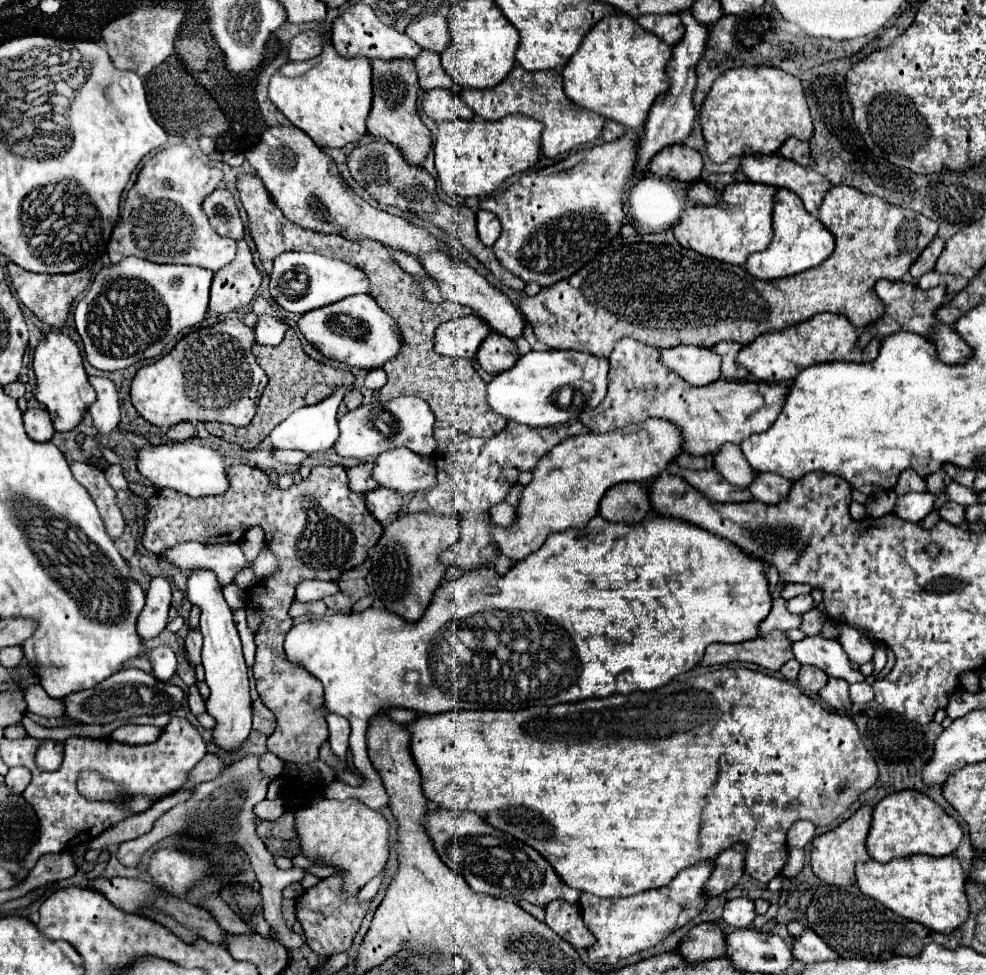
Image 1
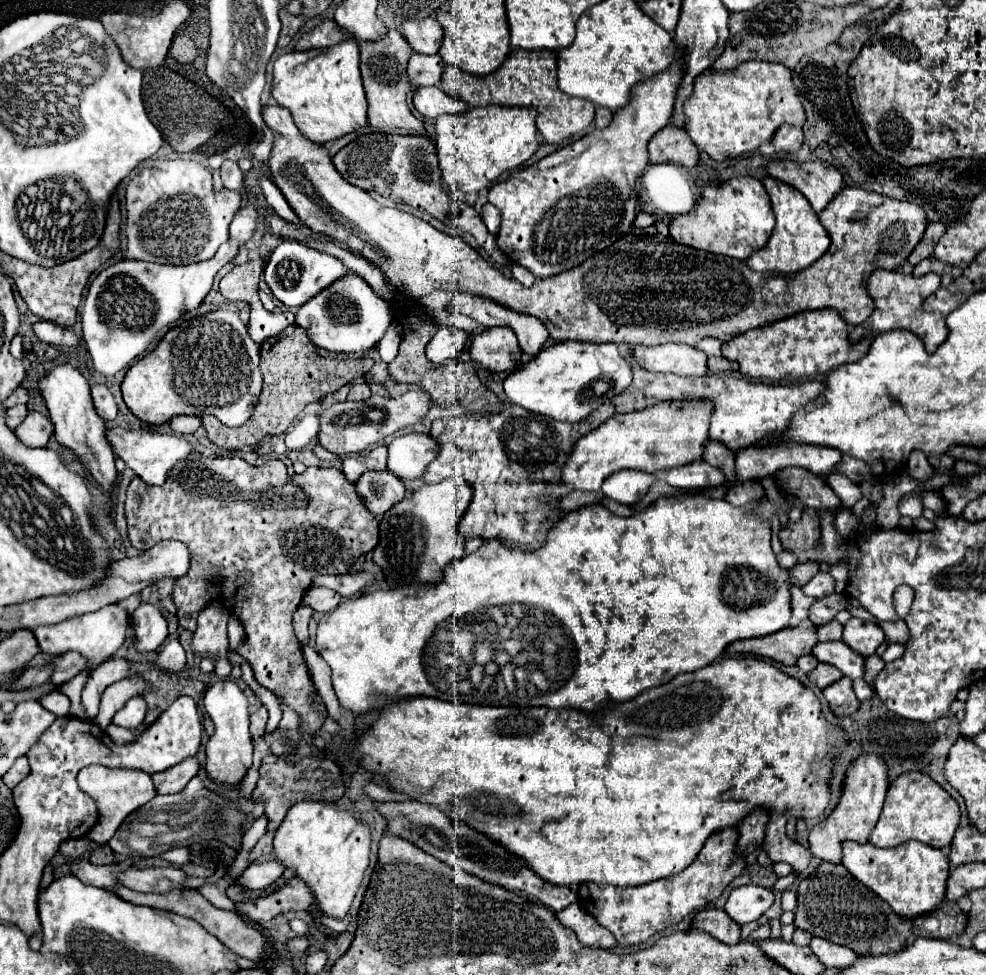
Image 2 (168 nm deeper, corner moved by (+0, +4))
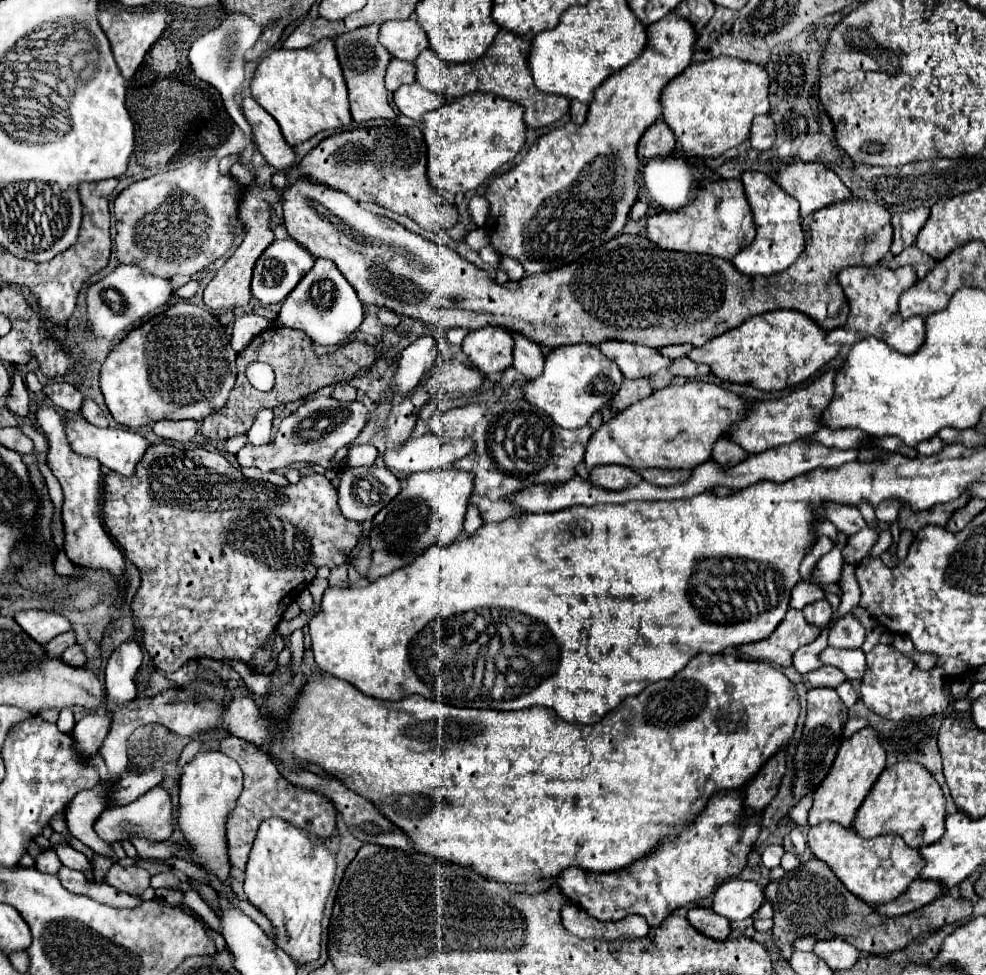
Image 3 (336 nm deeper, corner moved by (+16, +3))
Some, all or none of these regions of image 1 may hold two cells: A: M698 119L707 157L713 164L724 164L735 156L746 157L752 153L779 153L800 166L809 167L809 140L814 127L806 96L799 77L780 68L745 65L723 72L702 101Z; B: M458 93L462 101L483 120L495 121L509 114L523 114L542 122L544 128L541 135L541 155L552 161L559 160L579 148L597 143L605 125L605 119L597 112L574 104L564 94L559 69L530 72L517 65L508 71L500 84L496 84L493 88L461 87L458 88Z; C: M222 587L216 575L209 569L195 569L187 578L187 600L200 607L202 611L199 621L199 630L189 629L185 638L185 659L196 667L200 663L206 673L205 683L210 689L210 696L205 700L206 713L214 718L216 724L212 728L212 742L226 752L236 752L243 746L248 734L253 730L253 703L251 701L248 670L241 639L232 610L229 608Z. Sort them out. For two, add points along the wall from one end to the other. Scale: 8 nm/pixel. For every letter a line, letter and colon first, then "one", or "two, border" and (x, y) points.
A: two, border (808, 142), (791, 136), (779, 148), (779, 152)
B: one
C: two, border (200, 630), (202, 636), (201, 662)

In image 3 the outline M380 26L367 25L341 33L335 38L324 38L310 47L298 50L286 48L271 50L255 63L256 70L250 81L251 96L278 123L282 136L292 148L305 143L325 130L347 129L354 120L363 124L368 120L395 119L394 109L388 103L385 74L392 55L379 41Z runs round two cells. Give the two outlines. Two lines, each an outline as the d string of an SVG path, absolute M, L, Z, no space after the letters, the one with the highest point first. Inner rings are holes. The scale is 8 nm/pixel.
M377 24L367 25L333 38L338 61L348 87L350 114L356 123L363 124L371 119L392 120L397 117L388 103L389 91L385 87L386 69L393 58L380 44L379 30L380 26Z
M324 38L310 47L298 50L286 48L271 50L255 63L256 70L250 81L251 96L278 123L282 136L292 148L305 143L325 130L347 129L353 119L350 114L348 87L338 61L333 38Z

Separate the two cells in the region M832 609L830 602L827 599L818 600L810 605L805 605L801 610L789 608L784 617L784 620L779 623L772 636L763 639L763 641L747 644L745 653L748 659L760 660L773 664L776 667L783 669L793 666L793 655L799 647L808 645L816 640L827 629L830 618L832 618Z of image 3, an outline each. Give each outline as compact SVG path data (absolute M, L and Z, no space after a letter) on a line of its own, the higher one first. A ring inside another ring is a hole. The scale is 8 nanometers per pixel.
M822 599L805 605L801 610L808 624L827 629L830 618L832 618L832 609L830 602L827 599Z
M789 608L784 620L772 636L763 641L747 644L748 659L760 660L783 669L793 666L793 655L799 647L816 640L823 628L808 624L802 610Z

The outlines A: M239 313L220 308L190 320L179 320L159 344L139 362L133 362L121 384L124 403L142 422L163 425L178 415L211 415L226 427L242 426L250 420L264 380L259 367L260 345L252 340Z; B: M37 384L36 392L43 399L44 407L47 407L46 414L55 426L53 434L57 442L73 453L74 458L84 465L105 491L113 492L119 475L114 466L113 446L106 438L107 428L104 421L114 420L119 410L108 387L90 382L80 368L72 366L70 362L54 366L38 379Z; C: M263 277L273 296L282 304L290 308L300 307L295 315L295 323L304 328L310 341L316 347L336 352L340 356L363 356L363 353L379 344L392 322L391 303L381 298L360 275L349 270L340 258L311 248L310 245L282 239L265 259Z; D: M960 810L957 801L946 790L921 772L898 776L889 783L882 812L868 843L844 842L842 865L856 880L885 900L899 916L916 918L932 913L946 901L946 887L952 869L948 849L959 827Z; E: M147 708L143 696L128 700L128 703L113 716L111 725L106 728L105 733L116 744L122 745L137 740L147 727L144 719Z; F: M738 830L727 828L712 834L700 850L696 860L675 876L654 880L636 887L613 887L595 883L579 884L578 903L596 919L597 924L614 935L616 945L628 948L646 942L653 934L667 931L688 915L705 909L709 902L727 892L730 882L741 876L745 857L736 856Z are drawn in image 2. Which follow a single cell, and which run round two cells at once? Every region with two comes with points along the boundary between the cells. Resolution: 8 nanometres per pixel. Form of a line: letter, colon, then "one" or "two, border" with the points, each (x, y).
A: one
B: two, border (92, 383), (90, 385), (90, 394), (95, 411), (105, 420)
C: two, border (356, 275), (347, 274), (299, 306)
D: two, border (868, 843), (882, 848), (917, 840), (931, 847), (947, 850)
E: two, border (111, 725), (115, 724), (134, 732), (144, 725)
F: one

